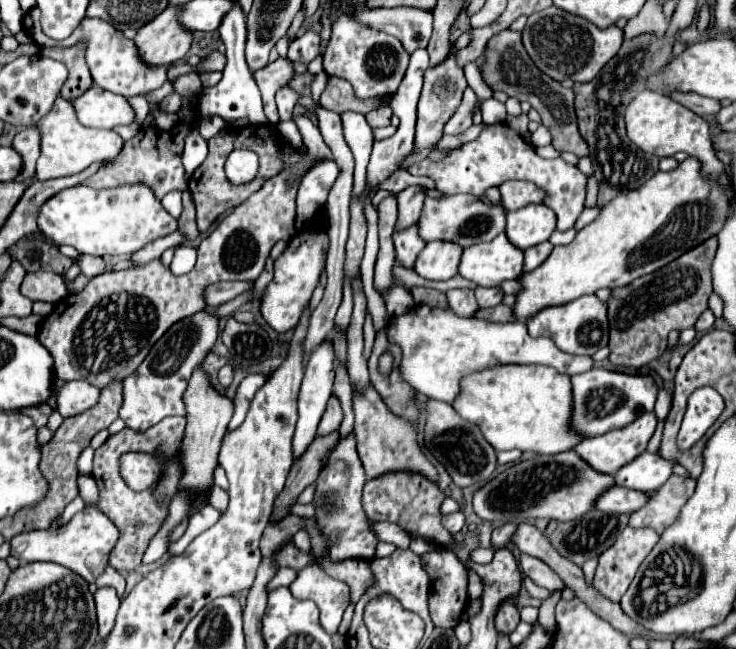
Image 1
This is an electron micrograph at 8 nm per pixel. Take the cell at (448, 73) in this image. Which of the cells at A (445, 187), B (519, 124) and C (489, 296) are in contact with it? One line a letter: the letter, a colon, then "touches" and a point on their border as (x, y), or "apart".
A: touches (417, 161)
B: apart
C: apart

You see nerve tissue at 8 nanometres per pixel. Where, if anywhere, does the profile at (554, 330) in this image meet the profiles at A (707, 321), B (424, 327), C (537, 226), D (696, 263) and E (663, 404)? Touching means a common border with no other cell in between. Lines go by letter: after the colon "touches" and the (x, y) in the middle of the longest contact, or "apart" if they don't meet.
A: apart
B: touches (554, 343)
C: apart
D: touches (608, 322)
E: apart

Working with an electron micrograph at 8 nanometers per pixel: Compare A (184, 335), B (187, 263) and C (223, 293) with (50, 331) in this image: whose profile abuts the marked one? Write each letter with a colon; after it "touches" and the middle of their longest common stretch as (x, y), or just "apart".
A: touches (159, 339)
B: touches (186, 272)
C: touches (221, 281)

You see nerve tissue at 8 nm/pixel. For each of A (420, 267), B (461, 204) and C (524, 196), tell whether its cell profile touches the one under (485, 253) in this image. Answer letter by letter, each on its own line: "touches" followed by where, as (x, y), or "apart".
A: touches (458, 260)
B: touches (483, 241)
C: apart

